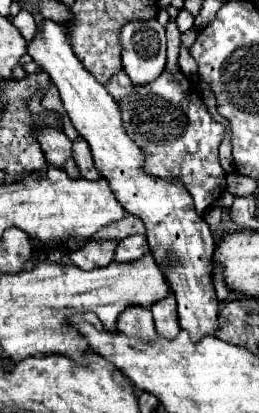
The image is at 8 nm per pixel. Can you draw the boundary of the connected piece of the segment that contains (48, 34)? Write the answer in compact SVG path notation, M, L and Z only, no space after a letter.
M45 20L41 30L37 30L35 38L29 42L27 52L57 84L63 106L75 130L89 142L95 168L109 182L115 198L129 214L139 216L145 222L151 252L163 268L177 298L181 328L189 334L191 342L199 342L205 336L215 336L219 330L219 300L211 280L215 240L207 222L197 216L191 194L179 182L147 176L143 172L143 152L123 132L117 102L105 86L99 84L83 68L83 64L79 64L79 58L71 52L71 44L61 24Z

